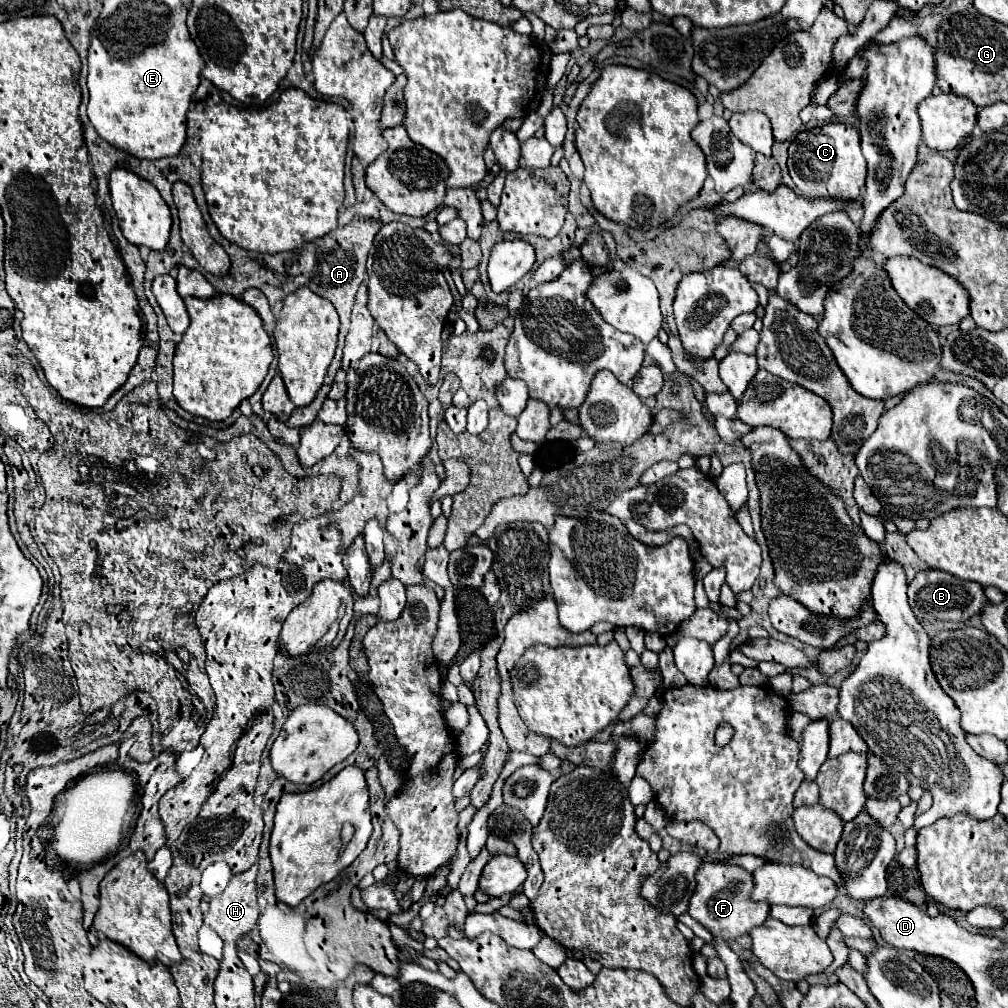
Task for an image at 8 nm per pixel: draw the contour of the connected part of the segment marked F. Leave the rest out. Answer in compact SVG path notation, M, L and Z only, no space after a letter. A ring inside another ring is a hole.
M706 857L702 861L698 873L696 873L696 891L690 897L688 913L696 921L706 925L716 937L720 937L724 941L746 935L752 927L764 925L764 921L766 921L768 913L770 913L768 903L750 899L752 885L754 885L752 873L742 869L740 865L724 863L724 861L716 859L716 857Z

